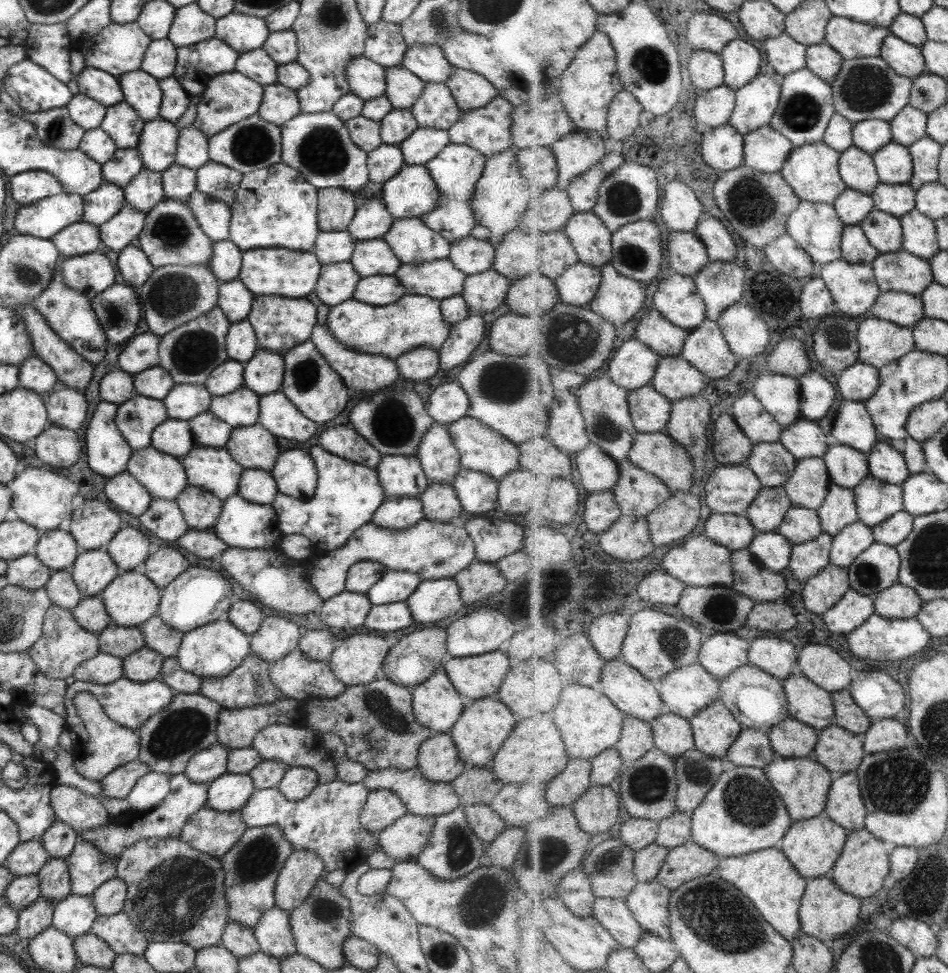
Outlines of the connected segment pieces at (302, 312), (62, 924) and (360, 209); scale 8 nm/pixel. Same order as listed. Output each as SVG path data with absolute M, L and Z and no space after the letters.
M259 294L252 300L246 322L253 327L259 348L283 355L305 342L316 325L315 306L306 298L285 298L274 294Z
M69 894L53 905L51 927L72 938L89 933L98 917L90 896Z
M364 199L359 201L346 231L355 241L382 238L393 221L381 199Z

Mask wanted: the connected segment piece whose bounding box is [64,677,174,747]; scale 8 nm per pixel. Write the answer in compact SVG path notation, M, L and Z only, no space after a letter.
M121 677L115 680L115 682L110 682L105 685L73 681L72 684L66 687L64 694L64 730L68 732L68 735L77 747L85 744L88 739L88 734L86 733L80 718L77 716L72 703L73 696L78 692L91 693L95 697L95 700L102 706L103 712L113 722L116 722L119 726L133 730L134 732L136 732L145 721L149 720L152 714L163 710L163 708L171 702L171 699L174 696L173 691L157 678L147 682L133 682Z

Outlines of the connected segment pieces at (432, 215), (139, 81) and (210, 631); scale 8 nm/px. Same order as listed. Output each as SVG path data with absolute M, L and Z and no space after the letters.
M449 143L424 164L440 198L438 198L438 207L421 215L420 219L425 226L429 227L429 230L449 243L465 238L476 225L470 200L473 196L473 186L481 176L485 161L486 157L473 147Z
M140 69L121 74L117 78L123 101L137 113L144 123L157 119L162 92L158 81Z
M225 618L218 619L195 630L182 633L177 649L177 661L181 670L200 678L223 678L239 667L250 652L249 636L243 634Z

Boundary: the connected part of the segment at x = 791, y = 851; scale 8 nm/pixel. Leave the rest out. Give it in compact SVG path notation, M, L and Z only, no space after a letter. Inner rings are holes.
M826 815L794 821L789 832L782 838L781 849L788 859L808 880L823 877L836 865L837 859L844 852L849 831Z

